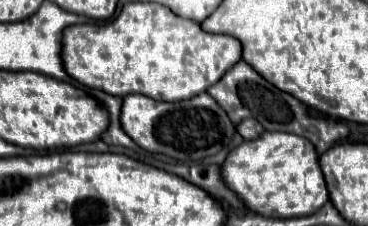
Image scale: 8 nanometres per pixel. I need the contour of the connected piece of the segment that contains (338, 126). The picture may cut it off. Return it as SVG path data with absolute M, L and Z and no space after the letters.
M245 61L235 63L215 85L211 85L211 89L207 89L207 93L215 97L215 101L227 111L227 115L231 117L235 125L247 119L251 111L251 117L257 119L267 131L285 131L285 133L297 133L301 137L307 137L315 145L319 155L349 135L349 127L345 121L339 121L333 117L311 115L309 107L305 107L299 99L291 97L289 93L283 93L281 89L271 85L263 75L259 75Z

